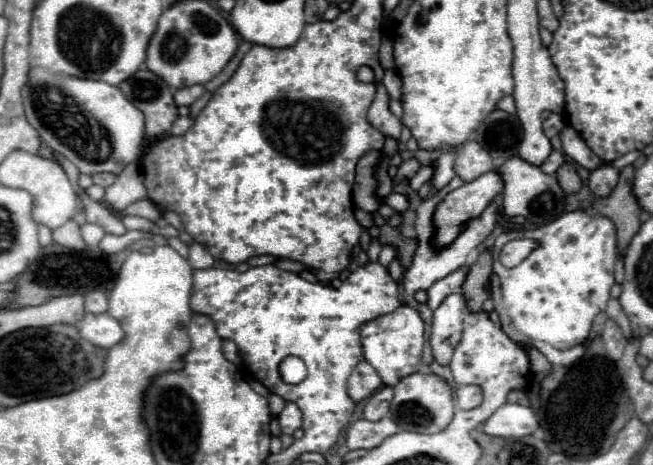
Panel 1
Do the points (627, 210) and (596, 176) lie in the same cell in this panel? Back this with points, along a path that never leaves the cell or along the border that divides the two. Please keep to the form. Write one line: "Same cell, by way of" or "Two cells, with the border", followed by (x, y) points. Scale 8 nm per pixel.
Two cells, with the border (595, 198), (605, 198), (613, 192), (613, 189), (615, 189), (618, 183), (620, 170)

